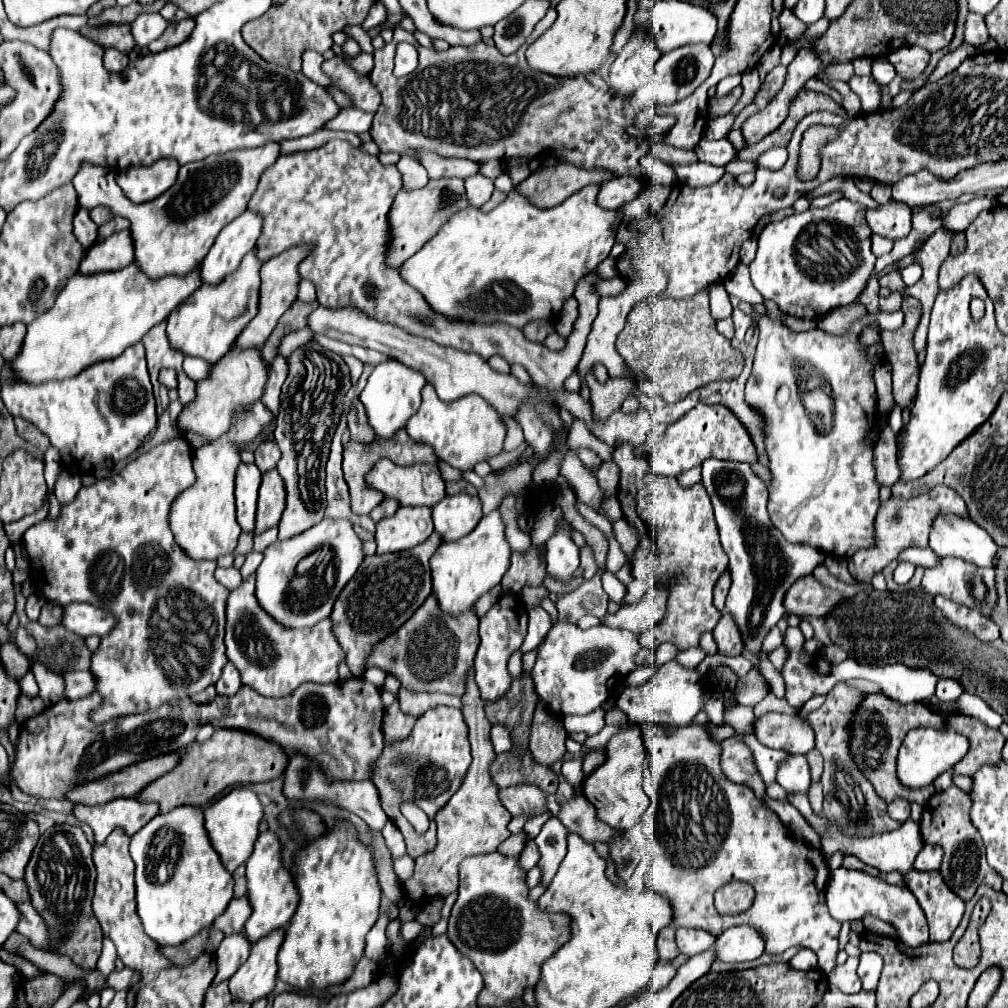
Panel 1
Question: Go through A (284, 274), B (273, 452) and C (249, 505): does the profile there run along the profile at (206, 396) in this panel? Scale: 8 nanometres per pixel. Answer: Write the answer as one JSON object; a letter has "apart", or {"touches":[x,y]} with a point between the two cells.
{"A":{"touches":[245,348]},"B":"apart","C":"apart"}

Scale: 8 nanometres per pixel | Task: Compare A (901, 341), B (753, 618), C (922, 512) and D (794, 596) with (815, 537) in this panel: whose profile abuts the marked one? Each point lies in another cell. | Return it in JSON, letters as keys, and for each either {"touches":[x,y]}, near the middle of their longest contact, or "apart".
{"A":{"touches":[898,328]},"B":{"touches":[782,534]},"C":{"touches":[873,535]},"D":"apart"}

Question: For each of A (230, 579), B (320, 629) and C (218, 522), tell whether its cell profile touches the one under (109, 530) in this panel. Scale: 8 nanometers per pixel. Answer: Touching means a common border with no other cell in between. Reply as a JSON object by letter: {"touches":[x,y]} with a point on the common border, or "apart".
{"A":{"touches":[219,581]},"B":{"touches":[225,626]},"C":{"touches":[169,514]}}

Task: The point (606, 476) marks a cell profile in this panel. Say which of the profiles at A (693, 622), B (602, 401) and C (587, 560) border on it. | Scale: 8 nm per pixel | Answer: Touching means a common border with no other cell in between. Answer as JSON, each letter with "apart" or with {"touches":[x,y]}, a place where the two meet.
{"A":{"touches":[618,475]},"B":"apart","C":"apart"}

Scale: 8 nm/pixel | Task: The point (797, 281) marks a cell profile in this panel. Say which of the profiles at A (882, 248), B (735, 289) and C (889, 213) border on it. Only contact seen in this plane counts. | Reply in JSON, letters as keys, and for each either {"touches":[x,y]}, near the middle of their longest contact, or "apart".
{"A":{"touches":[871,246]},"B":{"touches":[754,285]},"C":{"touches":[866,221]}}

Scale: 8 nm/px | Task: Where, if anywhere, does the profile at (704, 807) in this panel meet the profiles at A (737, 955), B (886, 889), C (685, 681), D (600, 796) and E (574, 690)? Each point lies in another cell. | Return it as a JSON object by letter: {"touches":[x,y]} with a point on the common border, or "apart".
{"A":{"touches":[747,925]},"B":{"touches":[826,902]},"C":{"touches":[683,725]},"D":{"touches":[646,795]},"E":"apart"}

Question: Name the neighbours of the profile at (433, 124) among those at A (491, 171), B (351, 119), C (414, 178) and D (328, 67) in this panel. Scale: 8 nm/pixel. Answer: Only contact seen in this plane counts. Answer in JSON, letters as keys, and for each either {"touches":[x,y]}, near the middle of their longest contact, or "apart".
{"A":{"touches":[492,159]},"B":{"touches":[371,122]},"C":{"touches":[412,158]},"D":{"touches":[377,90]}}

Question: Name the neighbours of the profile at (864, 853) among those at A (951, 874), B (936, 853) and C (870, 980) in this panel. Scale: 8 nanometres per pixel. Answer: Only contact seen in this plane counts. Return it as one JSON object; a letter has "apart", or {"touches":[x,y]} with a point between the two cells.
{"A":{"touches":[921,833]},"B":{"touches":[917,855]},"C":"apart"}

